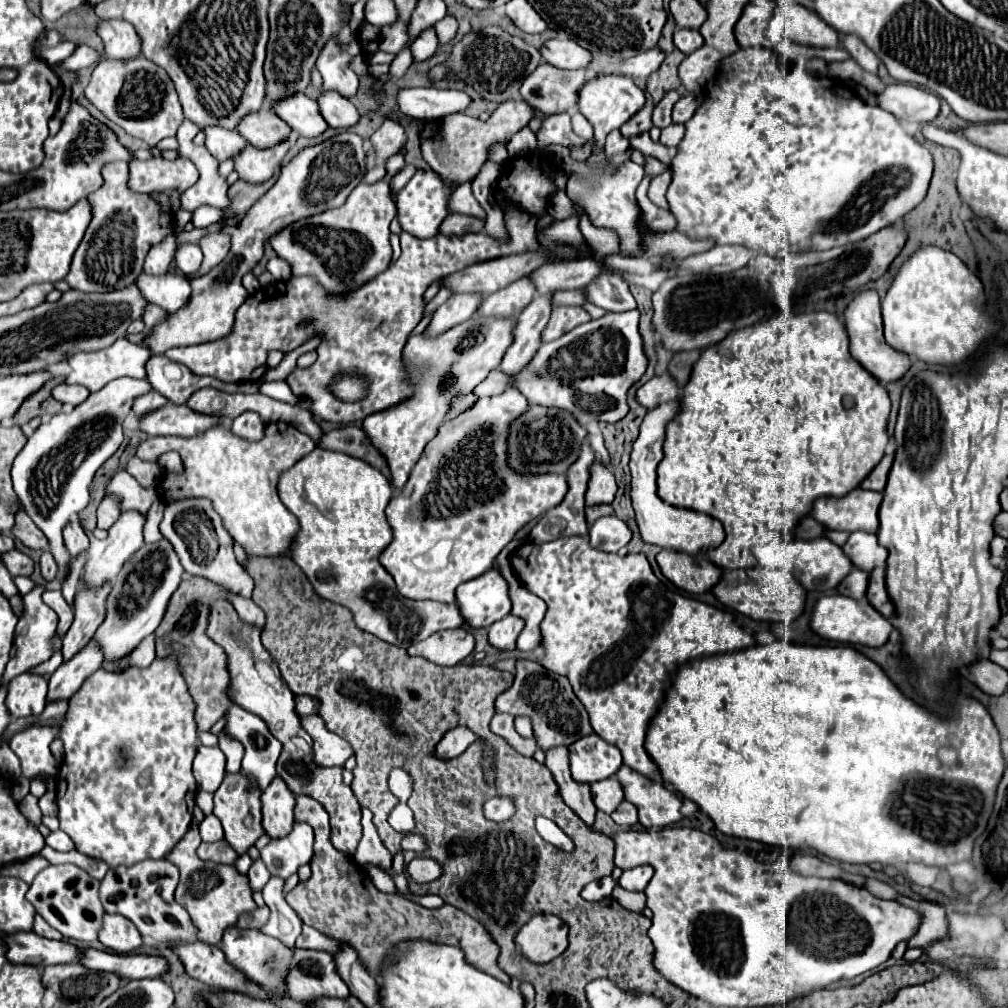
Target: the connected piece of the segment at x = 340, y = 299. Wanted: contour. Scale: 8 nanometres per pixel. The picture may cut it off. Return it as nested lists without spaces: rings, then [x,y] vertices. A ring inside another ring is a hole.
[[[498,203],[498,207],[508,211],[508,219],[504,219],[504,227],[508,231],[508,241],[500,241],[490,237],[488,233],[464,233],[464,235],[434,235],[430,239],[418,239],[406,231],[400,233],[400,247],[402,255],[380,275],[370,279],[370,283],[364,283],[360,289],[352,291],[352,295],[324,295],[324,287],[316,283],[312,277],[294,277],[288,281],[276,281],[270,287],[264,287],[252,295],[260,297],[248,297],[246,303],[238,309],[236,313],[236,325],[232,333],[224,339],[212,341],[212,343],[202,343],[202,345],[192,345],[192,347],[174,347],[166,351],[166,357],[186,365],[192,373],[196,375],[210,375],[226,383],[236,383],[236,381],[255,381],[263,377],[267,371],[267,357],[272,350],[279,350],[287,353],[310,341],[312,337],[320,335],[320,343],[316,347],[318,351],[318,361],[322,363],[320,369],[326,369],[326,383],[318,387],[318,399],[312,399],[310,413],[330,421],[330,423],[352,423],[358,419],[364,419],[366,415],[384,411],[388,407],[394,407],[396,403],[402,403],[404,399],[410,399],[414,395],[414,385],[410,383],[410,375],[404,367],[402,361],[402,349],[404,343],[408,341],[410,333],[414,327],[420,323],[426,301],[424,301],[424,291],[440,277],[452,275],[456,271],[462,271],[468,265],[486,261],[486,259],[496,259],[500,255],[512,255],[518,251],[536,251],[536,217],[528,215],[526,211],[512,211],[512,207],[504,207],[504,203]],[[338,373],[356,373],[356,375],[366,375],[370,389],[368,397],[360,403],[342,403],[336,397],[328,393],[328,385],[334,381]]]

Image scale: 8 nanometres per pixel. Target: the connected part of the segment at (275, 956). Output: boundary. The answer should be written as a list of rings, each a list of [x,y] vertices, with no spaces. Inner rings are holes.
[[[230,927],[222,939],[222,951],[226,953],[228,963],[232,963],[248,981],[260,983],[260,987],[264,987],[268,995],[272,995],[272,991],[276,991],[276,995],[288,995],[288,989],[284,987],[284,975],[288,973],[292,947],[286,947],[278,939],[268,937],[256,929]]]

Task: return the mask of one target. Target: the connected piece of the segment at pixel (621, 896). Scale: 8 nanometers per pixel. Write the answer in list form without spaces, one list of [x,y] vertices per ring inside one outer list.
[[[616,887],[612,891],[612,897],[622,905],[626,907],[628,911],[634,911],[634,913],[642,913],[644,907],[646,907],[646,895],[644,893],[632,893],[632,891],[626,891],[622,887]]]

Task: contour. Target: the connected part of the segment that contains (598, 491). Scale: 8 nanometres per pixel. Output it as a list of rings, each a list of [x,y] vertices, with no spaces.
[[[596,461],[590,473],[592,477],[586,491],[586,505],[592,507],[592,505],[602,505],[602,503],[612,503],[616,495],[616,481],[610,469],[604,467],[600,461]]]

